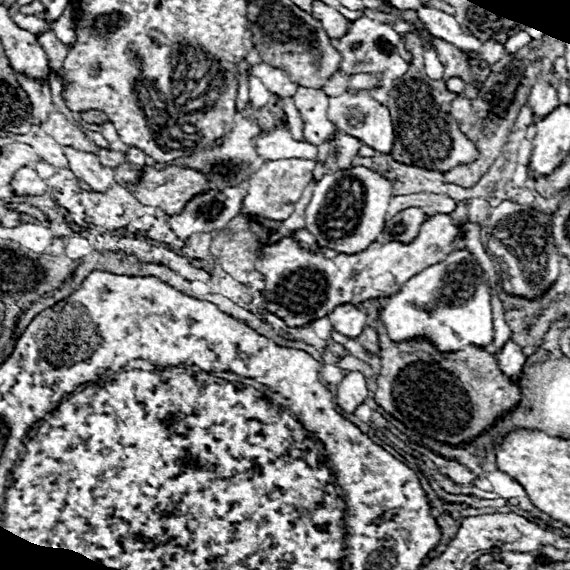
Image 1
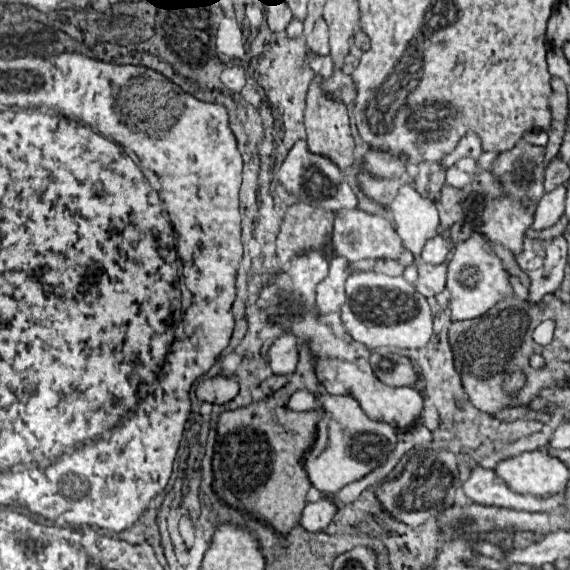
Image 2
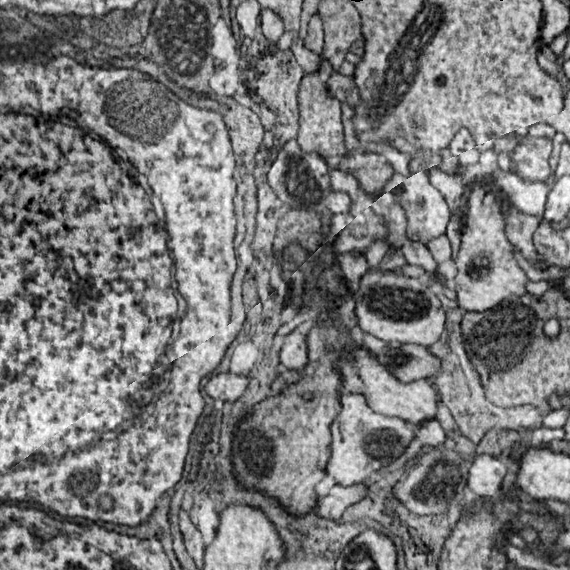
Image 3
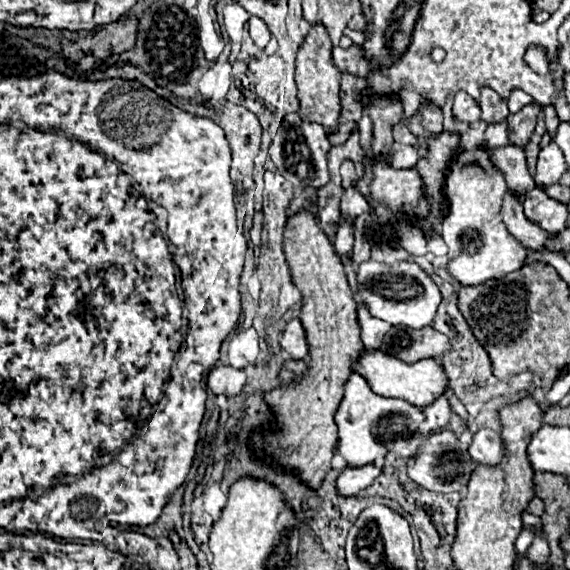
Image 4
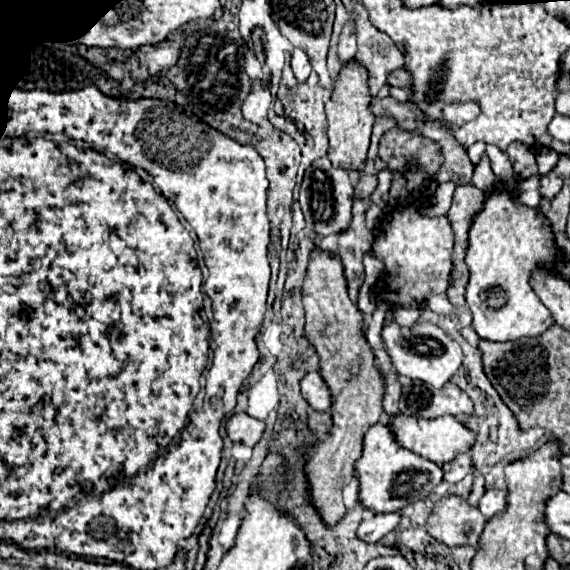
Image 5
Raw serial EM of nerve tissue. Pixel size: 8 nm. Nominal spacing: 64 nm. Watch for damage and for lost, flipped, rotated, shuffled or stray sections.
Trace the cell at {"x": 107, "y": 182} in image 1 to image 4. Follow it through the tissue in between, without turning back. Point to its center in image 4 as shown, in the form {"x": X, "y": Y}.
{"x": 310, "y": 0}

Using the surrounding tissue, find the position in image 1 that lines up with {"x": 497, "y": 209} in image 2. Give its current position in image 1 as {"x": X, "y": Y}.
{"x": 302, "y": 61}

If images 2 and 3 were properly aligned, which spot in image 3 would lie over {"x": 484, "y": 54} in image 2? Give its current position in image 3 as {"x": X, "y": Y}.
{"x": 476, "y": 59}

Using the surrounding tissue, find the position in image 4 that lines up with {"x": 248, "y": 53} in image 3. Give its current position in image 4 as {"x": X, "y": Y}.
{"x": 235, "y": 55}

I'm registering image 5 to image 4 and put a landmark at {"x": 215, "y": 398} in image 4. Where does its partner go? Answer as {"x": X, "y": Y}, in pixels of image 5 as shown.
{"x": 230, "y": 445}

